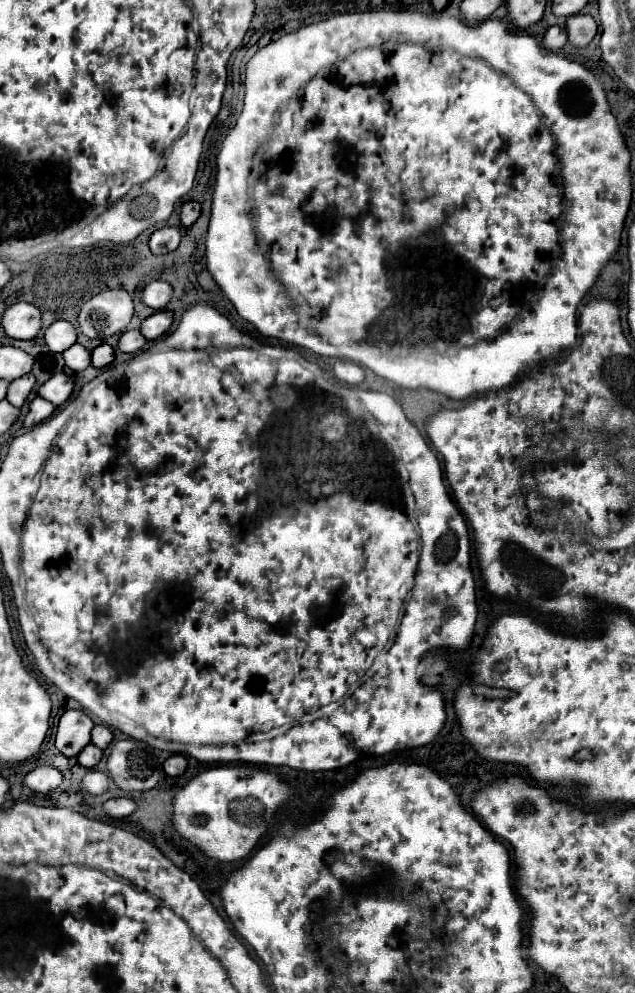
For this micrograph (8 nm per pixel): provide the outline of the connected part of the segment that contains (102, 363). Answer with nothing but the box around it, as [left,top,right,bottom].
[91,343,115,369]

